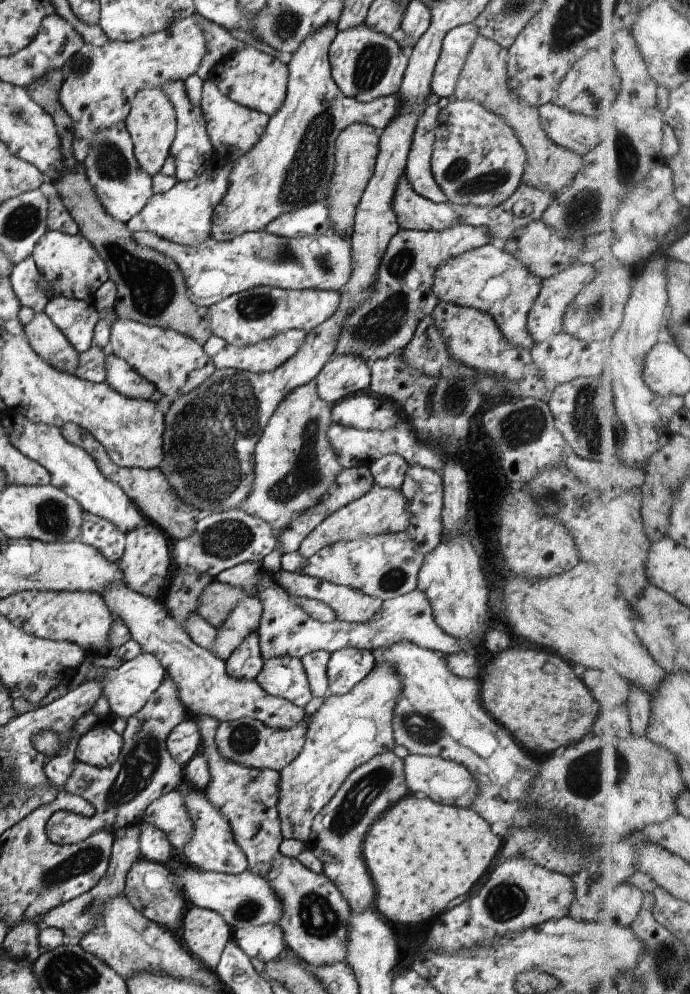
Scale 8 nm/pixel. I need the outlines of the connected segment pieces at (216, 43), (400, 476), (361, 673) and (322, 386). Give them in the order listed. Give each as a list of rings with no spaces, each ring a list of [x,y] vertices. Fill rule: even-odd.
[[[195,13],[194,18],[196,22],[200,24],[204,36],[206,36],[206,56],[202,58],[200,62],[200,68],[198,68],[197,76],[202,80],[202,82],[209,79],[210,70],[222,62],[227,56],[234,54],[234,52],[240,52],[244,50],[246,44],[244,41],[241,41],[233,37],[230,32],[226,31],[222,26],[206,20],[202,16]]]
[[[386,454],[369,468],[373,480],[384,488],[401,488],[408,472],[406,460],[398,454]]]
[[[342,648],[331,654],[327,665],[329,693],[347,695],[362,678],[372,671],[375,664],[372,653],[356,648]]]
[[[337,354],[320,371],[316,392],[328,404],[368,391],[371,382],[370,365],[354,354]]]

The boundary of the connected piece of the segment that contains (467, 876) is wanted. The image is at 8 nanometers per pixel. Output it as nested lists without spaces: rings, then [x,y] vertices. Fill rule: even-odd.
[[[409,794],[389,807],[370,828],[362,853],[369,874],[376,886],[376,908],[392,922],[420,922],[428,920],[436,910],[442,910],[446,902],[464,894],[480,874],[492,864],[503,840],[499,829],[492,828],[474,810],[453,805],[439,804],[430,798],[416,798]]]

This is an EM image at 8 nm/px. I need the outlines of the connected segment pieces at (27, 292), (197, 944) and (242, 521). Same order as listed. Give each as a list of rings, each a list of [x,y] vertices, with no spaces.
[[[28,256],[13,266],[9,282],[21,306],[28,306],[35,312],[43,312],[49,298],[38,290],[40,272],[34,263],[34,258]]]
[[[192,905],[186,911],[180,938],[185,947],[214,972],[234,931],[219,913]]]
[[[232,509],[224,512],[217,512],[212,513],[207,518],[204,518],[203,520],[200,520],[196,524],[196,531],[192,536],[188,536],[188,538],[184,539],[174,539],[172,541],[172,547],[171,547],[171,564],[172,564],[172,570],[170,570],[170,577],[171,573],[173,573],[173,569],[182,570],[182,568],[192,568],[192,570],[196,570],[198,574],[208,574],[210,578],[217,578],[223,571],[226,571],[227,569],[233,568],[235,565],[244,563],[244,562],[262,562],[263,559],[276,548],[277,540],[274,538],[274,530],[272,530],[272,526],[268,526],[268,522],[264,522],[264,520],[256,517],[249,516],[246,514],[246,512],[243,512],[239,509]]]

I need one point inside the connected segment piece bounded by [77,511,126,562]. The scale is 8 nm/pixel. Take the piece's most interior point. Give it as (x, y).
(96, 531)

